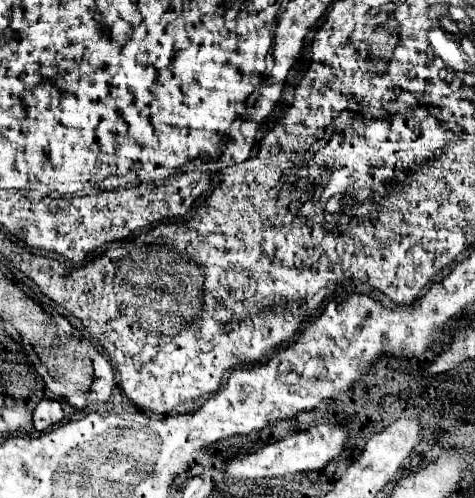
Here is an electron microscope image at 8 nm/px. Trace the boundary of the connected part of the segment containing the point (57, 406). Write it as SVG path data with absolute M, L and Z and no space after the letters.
M42 400L34 410L34 428L52 430L62 418L64 418L64 410L58 400Z

